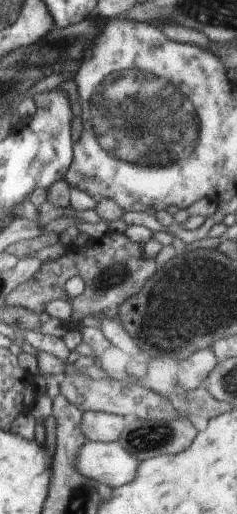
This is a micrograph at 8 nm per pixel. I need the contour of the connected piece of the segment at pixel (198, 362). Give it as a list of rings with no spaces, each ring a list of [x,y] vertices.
[[[204,348],[192,353],[177,365],[177,382],[185,390],[192,390],[204,384],[205,378],[216,366],[217,360],[212,349]]]

